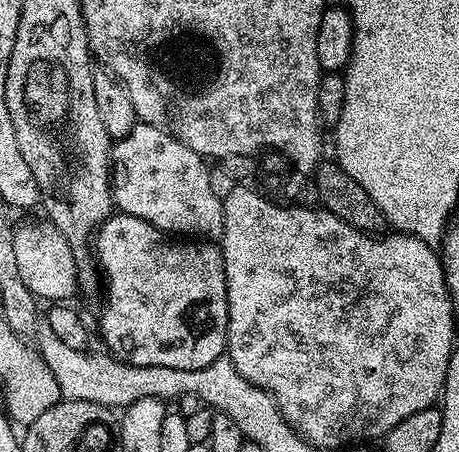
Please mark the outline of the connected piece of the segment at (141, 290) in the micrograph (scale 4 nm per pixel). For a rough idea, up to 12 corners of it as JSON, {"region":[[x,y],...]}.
{"region":[[112,212],[99,333],[137,367],[227,348],[223,250]]}

